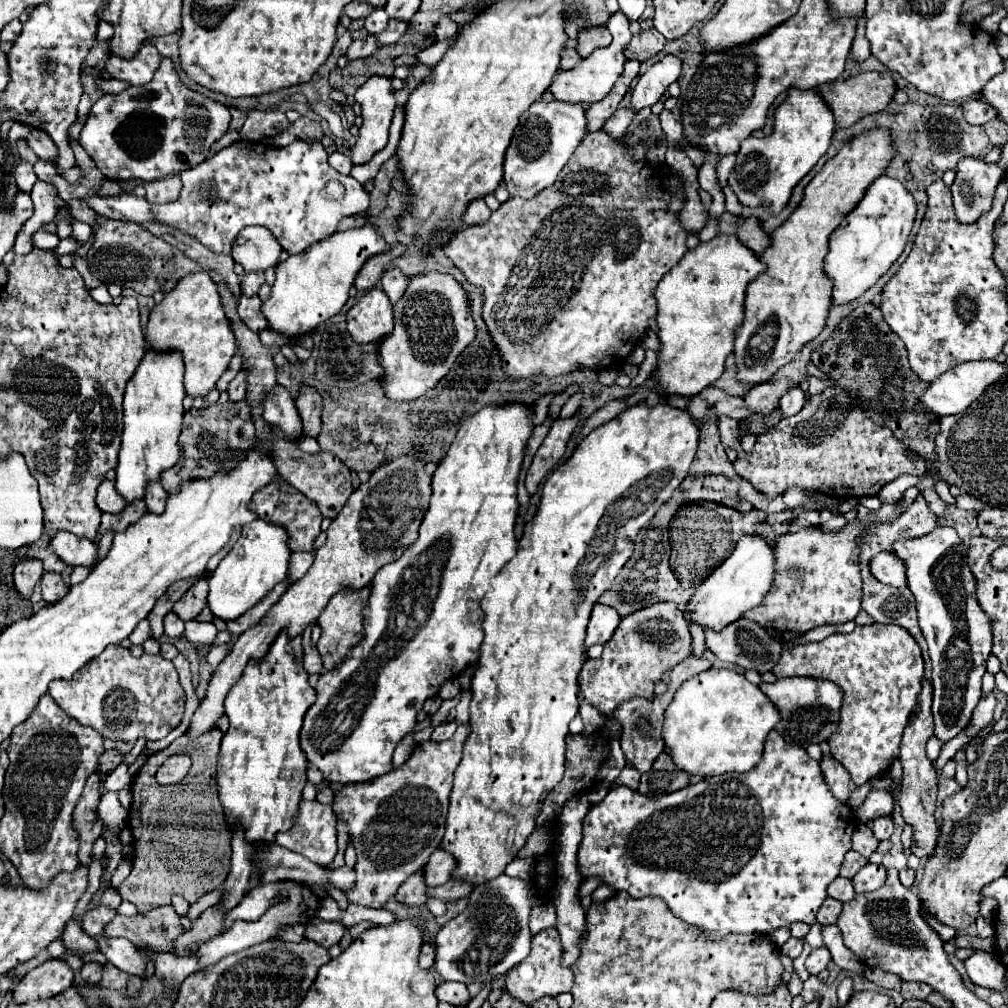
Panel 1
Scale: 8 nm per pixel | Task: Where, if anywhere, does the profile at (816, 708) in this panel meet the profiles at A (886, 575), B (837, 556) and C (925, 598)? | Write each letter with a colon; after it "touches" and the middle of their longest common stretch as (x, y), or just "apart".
A: apart
B: apart
C: apart

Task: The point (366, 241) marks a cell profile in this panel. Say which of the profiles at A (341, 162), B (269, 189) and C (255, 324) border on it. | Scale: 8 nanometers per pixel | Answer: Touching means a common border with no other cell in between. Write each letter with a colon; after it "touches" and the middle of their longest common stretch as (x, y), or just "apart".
A: apart
B: touches (313, 243)
C: touches (264, 315)

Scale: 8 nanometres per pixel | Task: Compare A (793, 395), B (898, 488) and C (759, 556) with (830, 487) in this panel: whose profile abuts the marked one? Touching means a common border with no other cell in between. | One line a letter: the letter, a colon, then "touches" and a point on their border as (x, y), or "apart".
A: touches (797, 412)
B: touches (898, 477)
C: apart

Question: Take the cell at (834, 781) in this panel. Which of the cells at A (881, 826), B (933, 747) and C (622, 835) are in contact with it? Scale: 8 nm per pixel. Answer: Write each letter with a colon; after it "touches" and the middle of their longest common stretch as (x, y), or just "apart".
A: apart
B: apart
C: touches (829, 788)

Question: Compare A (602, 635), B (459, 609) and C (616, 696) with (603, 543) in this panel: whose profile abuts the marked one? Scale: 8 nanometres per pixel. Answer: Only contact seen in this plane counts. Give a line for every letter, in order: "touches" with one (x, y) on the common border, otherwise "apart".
A: touches (587, 626)
B: touches (483, 598)
C: touches (579, 673)

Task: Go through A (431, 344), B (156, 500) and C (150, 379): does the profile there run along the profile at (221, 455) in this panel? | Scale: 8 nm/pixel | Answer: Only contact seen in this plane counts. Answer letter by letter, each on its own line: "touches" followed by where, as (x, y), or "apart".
A: apart
B: touches (162, 485)
C: touches (178, 446)

